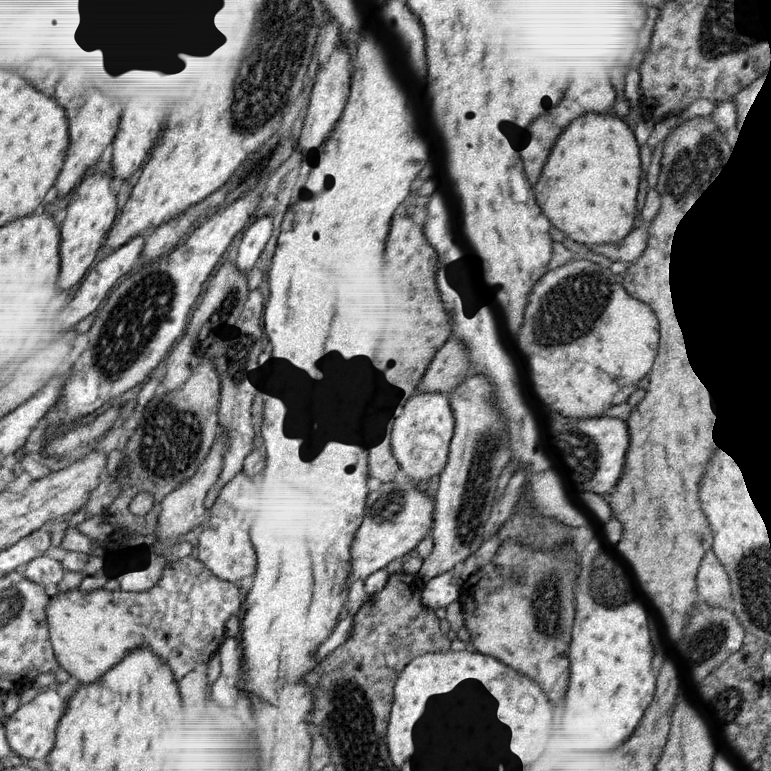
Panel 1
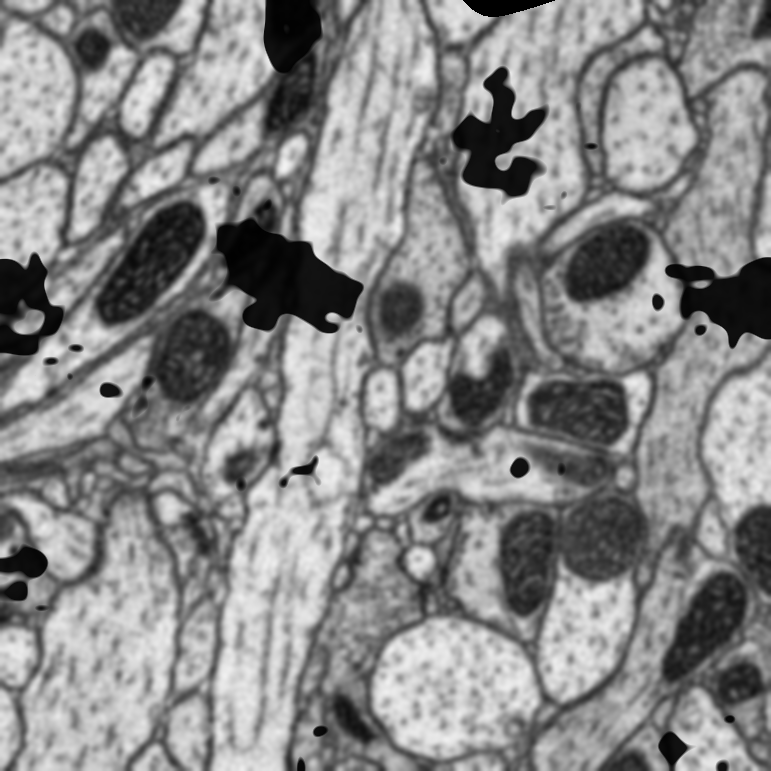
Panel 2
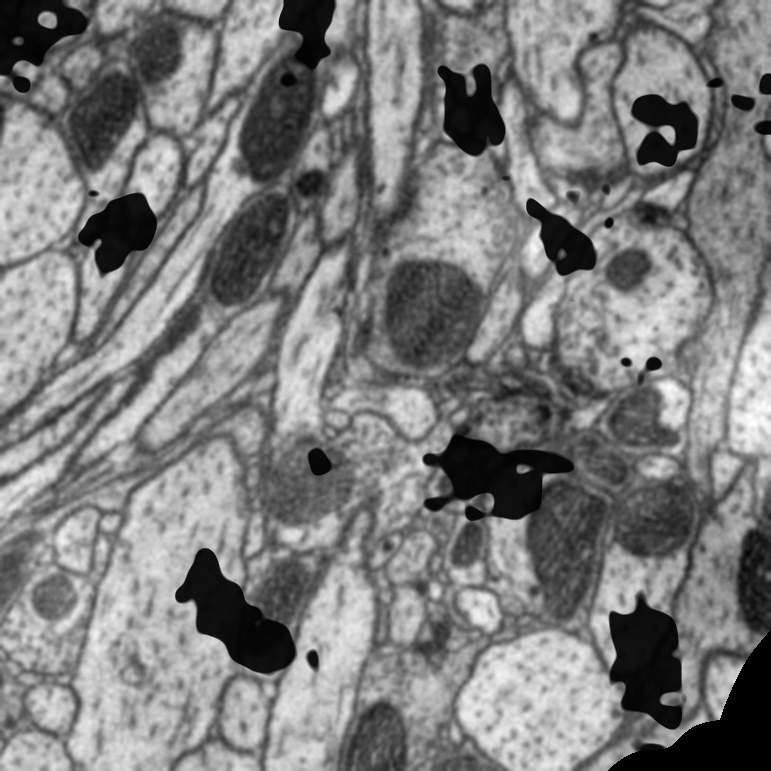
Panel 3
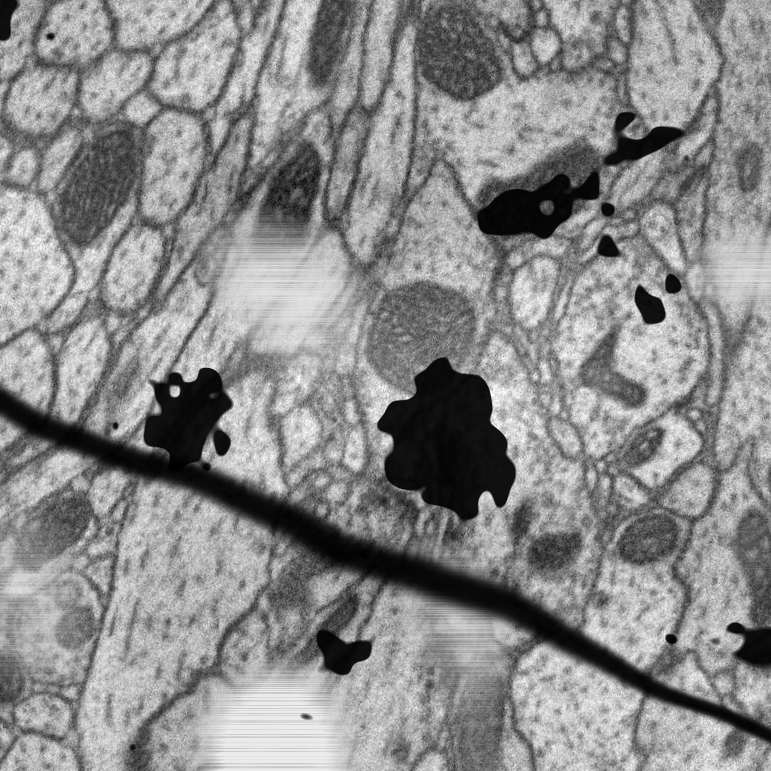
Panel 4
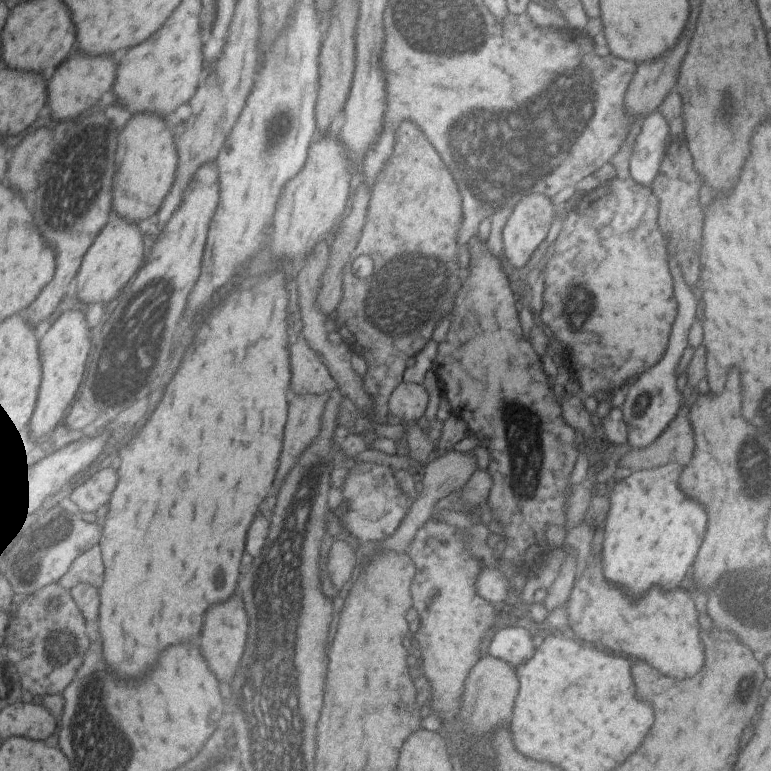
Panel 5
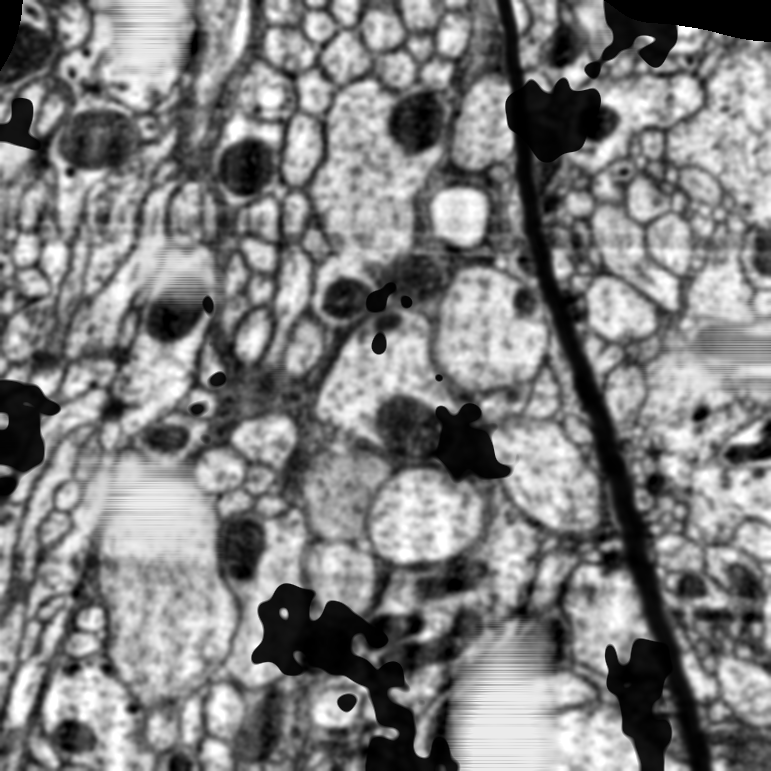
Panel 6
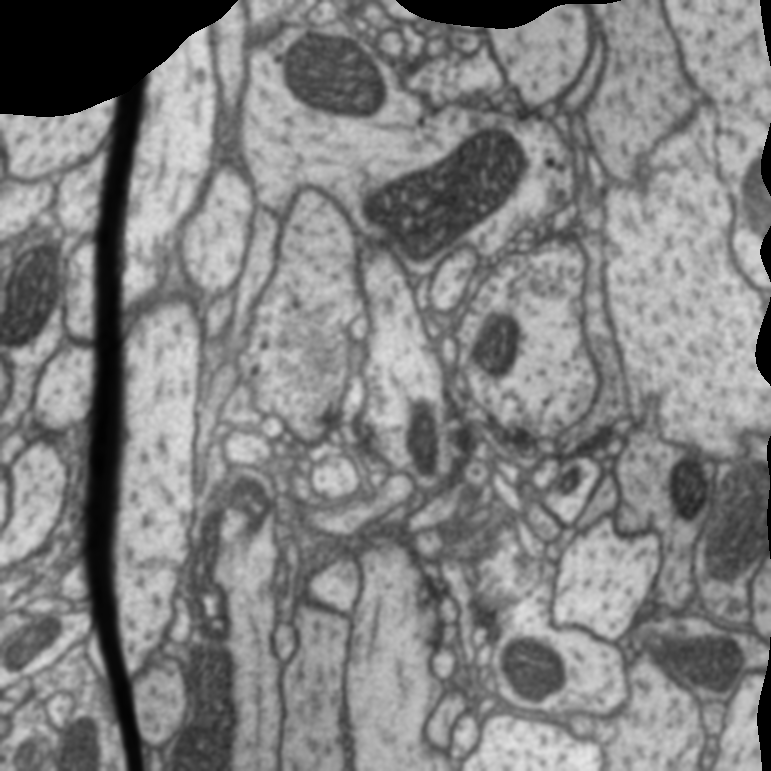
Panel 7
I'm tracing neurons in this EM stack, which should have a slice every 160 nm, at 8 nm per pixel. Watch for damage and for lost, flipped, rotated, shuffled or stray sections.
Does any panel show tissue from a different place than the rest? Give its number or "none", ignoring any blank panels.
6

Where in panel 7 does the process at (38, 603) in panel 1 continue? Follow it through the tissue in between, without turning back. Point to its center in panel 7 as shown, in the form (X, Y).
(26, 753)

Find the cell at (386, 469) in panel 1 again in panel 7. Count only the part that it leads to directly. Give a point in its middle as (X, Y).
(334, 477)

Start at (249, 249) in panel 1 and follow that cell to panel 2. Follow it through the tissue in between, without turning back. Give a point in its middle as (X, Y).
(291, 154)

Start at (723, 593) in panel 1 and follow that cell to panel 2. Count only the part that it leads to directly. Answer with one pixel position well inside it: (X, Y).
(708, 531)

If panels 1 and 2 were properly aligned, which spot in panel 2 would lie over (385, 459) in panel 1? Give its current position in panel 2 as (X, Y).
(385, 414)

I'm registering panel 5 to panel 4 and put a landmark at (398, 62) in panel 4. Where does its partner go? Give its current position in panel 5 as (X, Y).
(376, 33)

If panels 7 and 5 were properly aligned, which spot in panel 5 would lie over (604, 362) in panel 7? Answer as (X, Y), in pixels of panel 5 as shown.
(676, 298)

